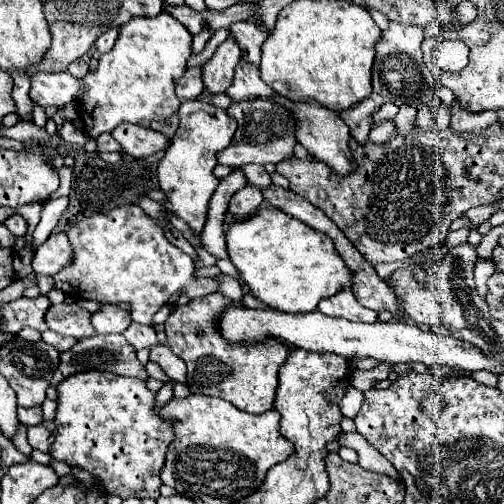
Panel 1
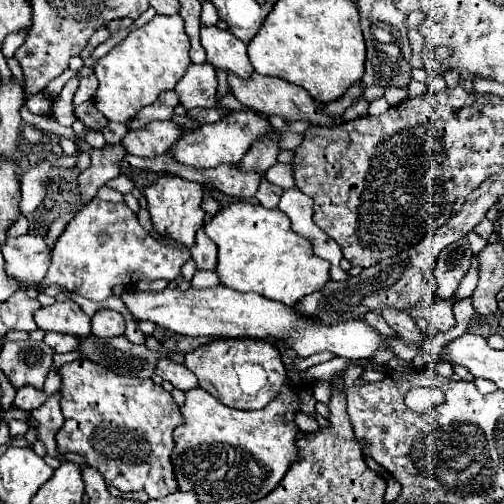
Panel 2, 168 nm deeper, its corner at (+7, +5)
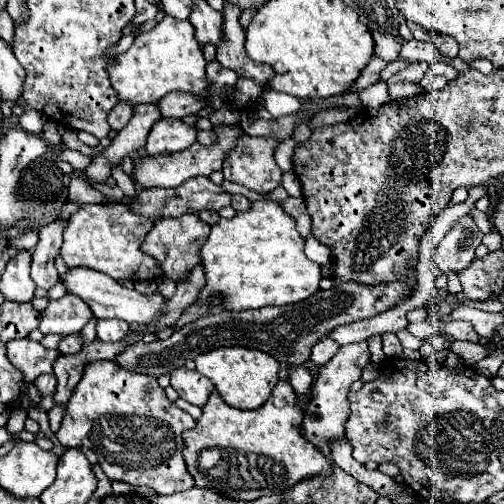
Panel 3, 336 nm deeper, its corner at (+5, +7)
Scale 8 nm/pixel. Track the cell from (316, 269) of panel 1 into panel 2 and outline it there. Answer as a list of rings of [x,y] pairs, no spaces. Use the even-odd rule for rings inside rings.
[[[236,201],[226,205],[206,225],[204,233],[218,247],[218,279],[236,291],[254,291],[266,299],[296,305],[302,297],[320,291],[330,281],[330,263],[312,255],[310,243],[296,235],[290,219],[280,209],[266,209],[260,203]]]

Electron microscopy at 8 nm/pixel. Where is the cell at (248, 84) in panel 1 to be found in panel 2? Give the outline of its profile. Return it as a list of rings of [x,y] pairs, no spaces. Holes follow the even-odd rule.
[[[202,25],[200,43],[206,49],[206,59],[210,65],[232,71],[242,79],[248,79],[252,75],[254,69],[250,65],[246,45],[230,31],[222,31],[216,25]]]

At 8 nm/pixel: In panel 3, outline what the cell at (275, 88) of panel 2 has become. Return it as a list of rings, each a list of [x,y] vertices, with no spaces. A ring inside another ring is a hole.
[[[224,3],[224,41],[218,45],[216,59],[222,67],[236,71],[240,77],[256,81],[260,87],[268,89],[274,77],[274,69],[270,65],[254,63],[244,51],[244,31],[238,23],[240,9],[236,5]]]

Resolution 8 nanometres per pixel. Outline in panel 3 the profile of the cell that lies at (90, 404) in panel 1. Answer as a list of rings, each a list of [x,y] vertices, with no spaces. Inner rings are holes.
[[[90,361],[84,367],[84,375],[76,385],[62,419],[62,427],[56,439],[66,447],[88,447],[96,453],[100,467],[110,481],[122,481],[132,487],[150,487],[160,495],[172,495],[194,487],[194,479],[186,471],[182,459],[182,437],[180,433],[192,429],[196,421],[182,409],[178,409],[158,385],[156,377],[126,371],[114,361]]]

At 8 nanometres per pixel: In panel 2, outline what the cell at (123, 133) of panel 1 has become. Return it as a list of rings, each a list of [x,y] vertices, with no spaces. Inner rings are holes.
[[[152,121],[140,131],[128,131],[122,143],[128,155],[156,157],[166,153],[182,137],[182,133],[184,131],[180,131],[174,121]]]

